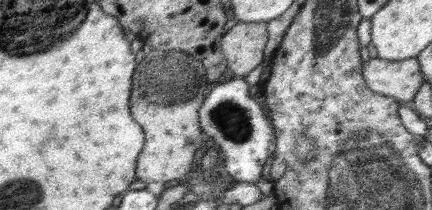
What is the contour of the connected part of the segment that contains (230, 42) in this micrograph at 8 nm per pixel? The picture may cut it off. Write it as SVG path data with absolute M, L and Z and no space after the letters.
M237 22L223 36L221 48L234 77L245 78L263 60L267 44L267 23Z

